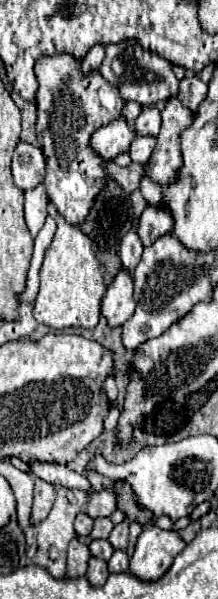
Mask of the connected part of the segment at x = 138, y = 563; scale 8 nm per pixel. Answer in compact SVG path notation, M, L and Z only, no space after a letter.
M146 526L142 530L142 534L138 536L136 550L134 550L134 556L130 560L130 572L144 582L154 582L172 566L172 560L184 548L186 548L186 542L180 538L180 534L176 530L162 530L158 526Z

